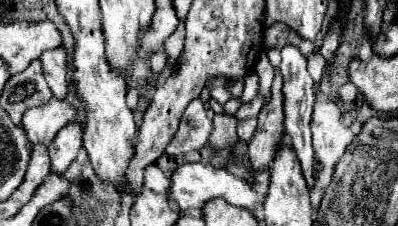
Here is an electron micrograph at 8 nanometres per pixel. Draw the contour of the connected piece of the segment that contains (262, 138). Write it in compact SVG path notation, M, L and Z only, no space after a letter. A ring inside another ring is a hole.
M275 69L275 79L273 79L273 87L271 87L271 101L259 111L257 119L257 131L253 135L253 139L249 141L249 161L251 161L251 169L263 169L267 167L267 163L271 163L275 159L275 151L277 145L281 143L281 133L283 133L283 95L281 95L281 73L279 69Z

